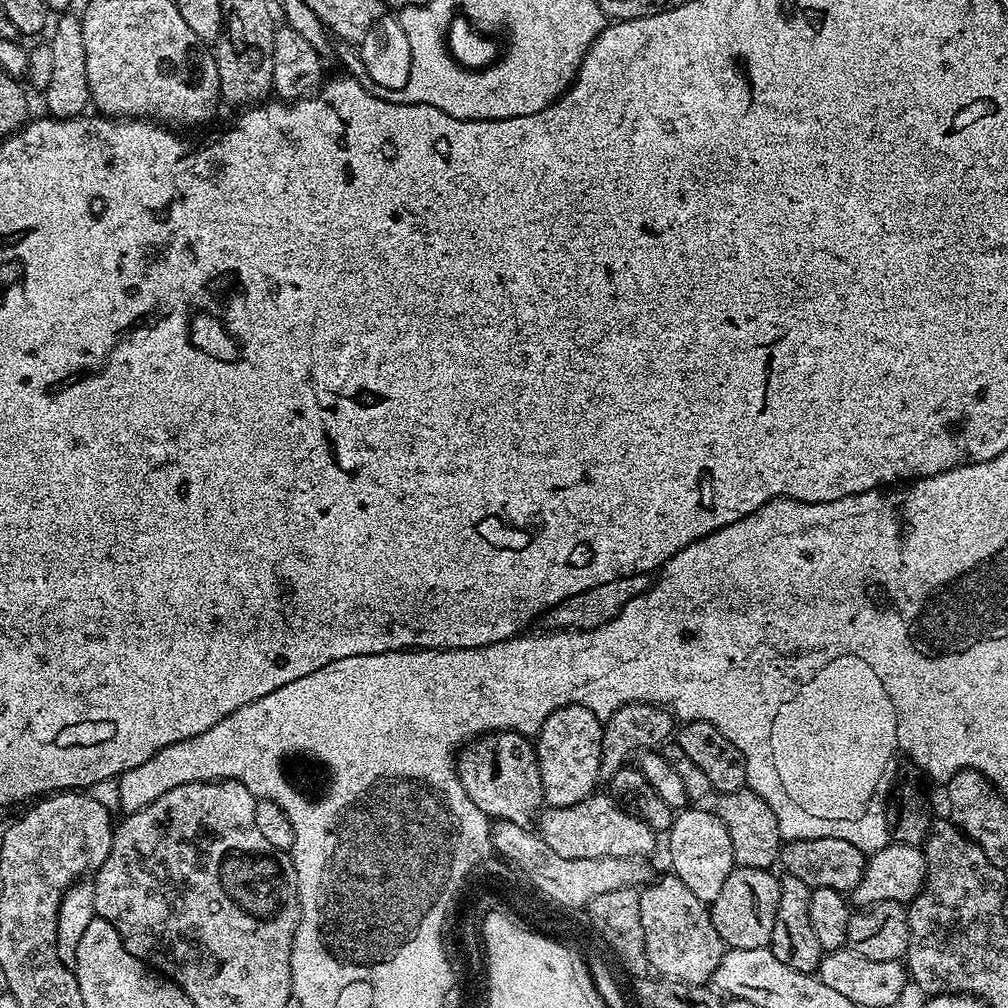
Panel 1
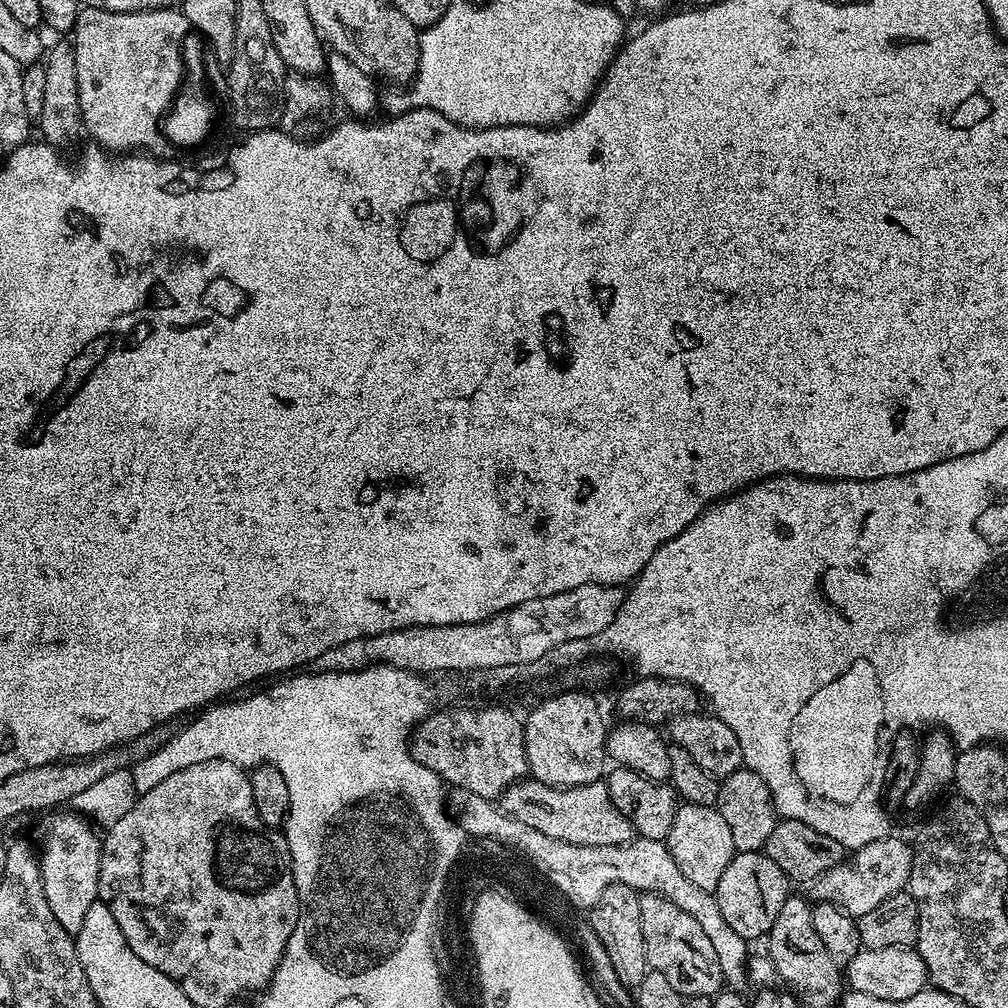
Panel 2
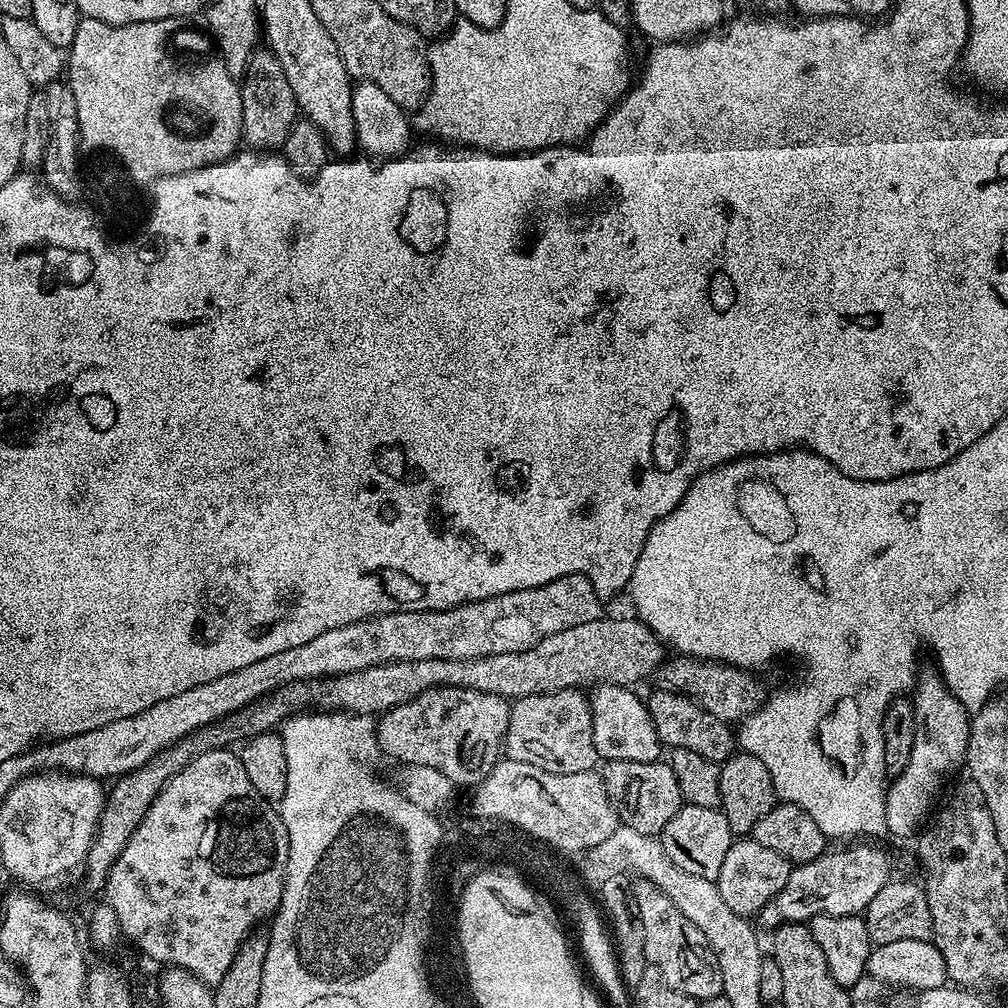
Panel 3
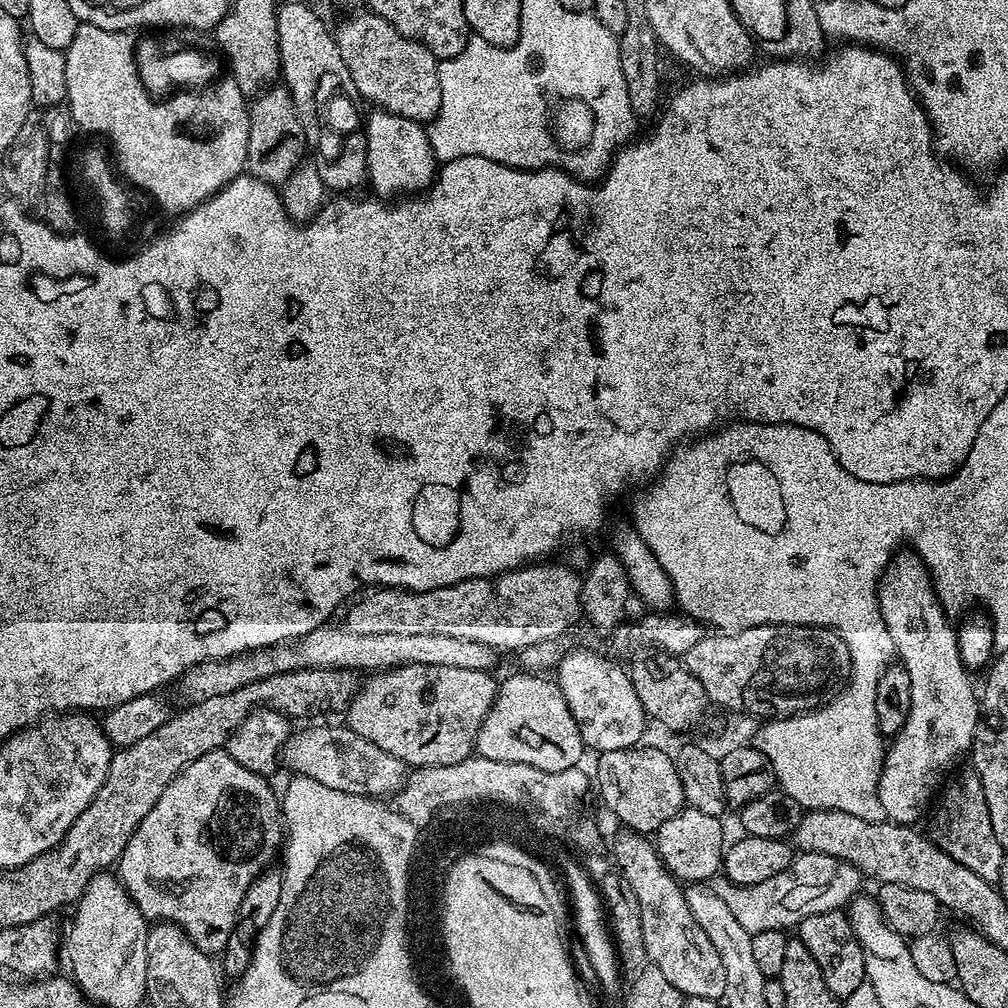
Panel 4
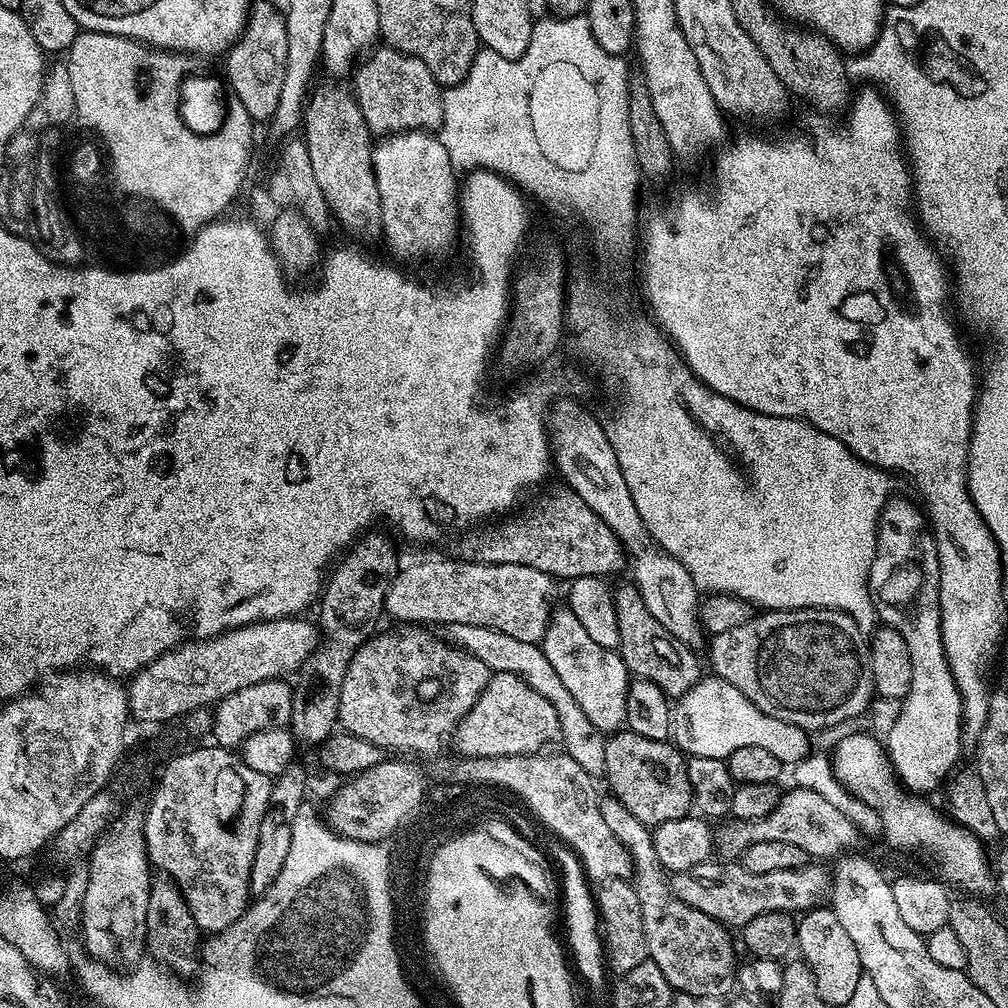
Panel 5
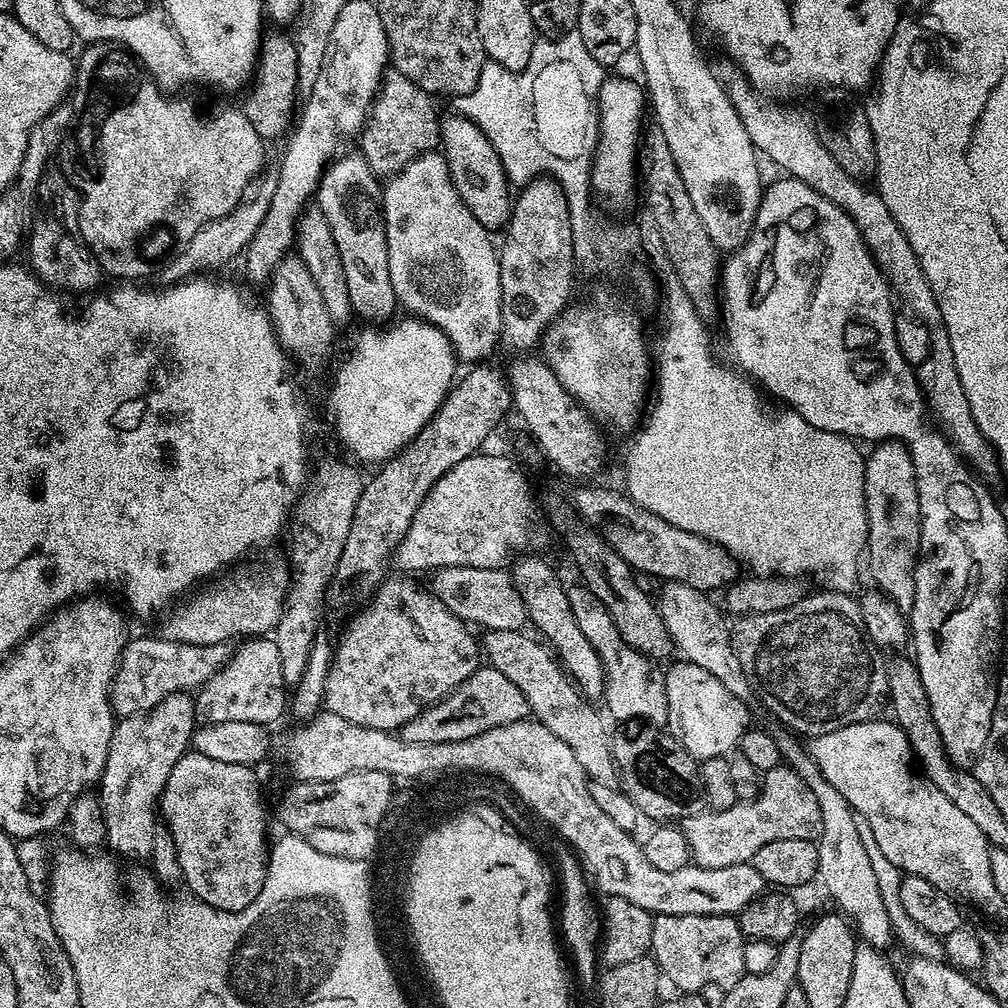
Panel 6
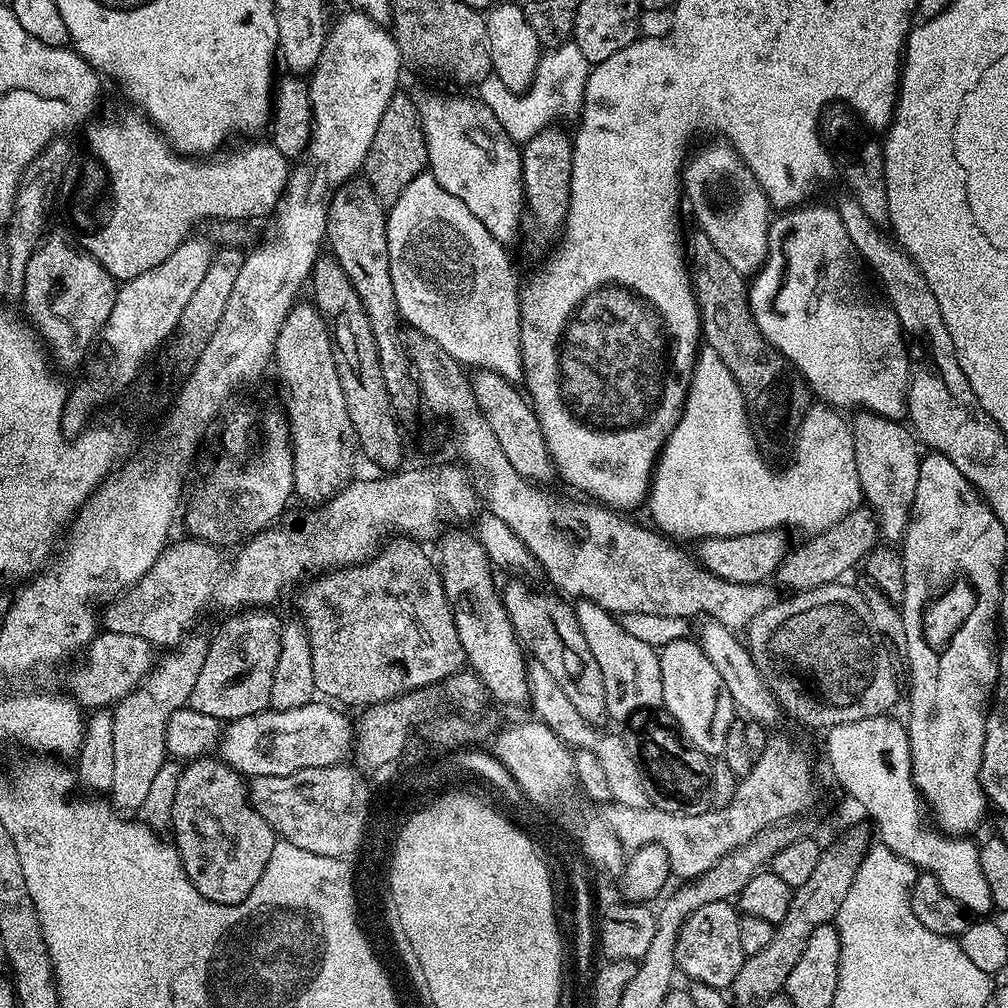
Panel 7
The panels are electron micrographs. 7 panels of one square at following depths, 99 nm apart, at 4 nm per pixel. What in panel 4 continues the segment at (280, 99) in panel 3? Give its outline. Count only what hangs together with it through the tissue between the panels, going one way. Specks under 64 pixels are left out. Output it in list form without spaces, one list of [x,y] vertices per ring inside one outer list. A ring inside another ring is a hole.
[[[272,86],[257,95],[249,107],[250,138],[247,140],[247,171],[270,186],[283,186],[305,159],[304,124],[293,96],[283,86]]]

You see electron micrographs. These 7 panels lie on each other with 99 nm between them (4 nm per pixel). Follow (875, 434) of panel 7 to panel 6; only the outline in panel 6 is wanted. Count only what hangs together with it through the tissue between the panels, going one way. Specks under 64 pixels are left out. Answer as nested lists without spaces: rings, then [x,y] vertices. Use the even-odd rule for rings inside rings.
[[[886,440],[875,445],[864,462],[864,497],[868,519],[866,568],[872,571],[872,580],[901,610],[911,609],[915,598],[914,574],[920,558],[922,517],[920,495],[914,478],[914,462],[908,447],[899,440]]]

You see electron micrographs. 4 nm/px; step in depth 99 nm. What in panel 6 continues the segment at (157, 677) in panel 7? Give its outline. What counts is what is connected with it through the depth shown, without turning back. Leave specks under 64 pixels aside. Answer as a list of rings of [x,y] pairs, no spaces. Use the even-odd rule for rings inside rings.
[[[175,692],[174,694],[165,696],[164,700],[158,702],[158,706],[151,708],[148,713],[138,716],[125,716],[117,723],[116,729],[113,730],[112,737],[110,738],[110,750],[106,754],[106,766],[98,781],[98,797],[101,804],[102,818],[104,819],[104,839],[107,846],[109,845],[113,848],[111,851],[115,853],[117,857],[119,857],[118,855],[129,856],[132,860],[140,860],[143,856],[144,859],[151,857],[152,847],[154,846],[154,830],[158,826],[158,805],[160,803],[162,790],[166,786],[166,778],[170,778],[170,770],[174,770],[178,758],[182,758],[184,753],[189,751],[192,742],[192,733],[196,731],[197,727],[196,706],[193,697],[187,692]]]

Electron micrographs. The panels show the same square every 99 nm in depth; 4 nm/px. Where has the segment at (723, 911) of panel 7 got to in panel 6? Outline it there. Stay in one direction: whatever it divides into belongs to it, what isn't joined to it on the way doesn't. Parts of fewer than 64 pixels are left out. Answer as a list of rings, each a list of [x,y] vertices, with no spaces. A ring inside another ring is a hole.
[[[656,916],[652,922],[652,947],[650,955],[660,967],[663,979],[668,980],[684,994],[700,994],[704,988],[733,988],[746,975],[742,954],[745,937],[740,933],[736,916]]]

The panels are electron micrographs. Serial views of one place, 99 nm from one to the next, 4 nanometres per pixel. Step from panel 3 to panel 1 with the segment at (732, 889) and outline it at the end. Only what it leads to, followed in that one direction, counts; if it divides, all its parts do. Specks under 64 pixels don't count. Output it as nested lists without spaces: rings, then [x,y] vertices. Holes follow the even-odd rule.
[[[733,867],[730,878],[722,886],[718,898],[710,905],[714,930],[728,948],[758,950],[771,945],[774,934],[774,914],[778,914],[780,881],[777,873],[767,868]]]

